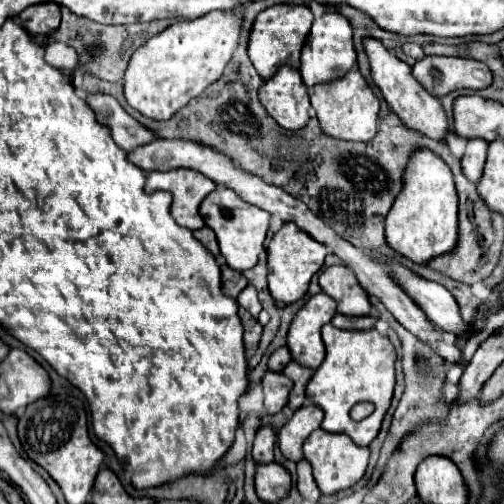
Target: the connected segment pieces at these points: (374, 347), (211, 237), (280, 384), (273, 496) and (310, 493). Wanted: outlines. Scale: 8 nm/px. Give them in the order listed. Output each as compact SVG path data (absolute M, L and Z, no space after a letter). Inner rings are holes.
M326 323L322 327L322 339L326 345L326 359L312 375L306 389L306 399L324 409L326 413L322 421L324 431L346 433L356 445L362 447L370 445L370 441L378 435L382 419L392 403L394 385L396 385L396 369L394 369L396 349L392 341L380 335L376 329L342 331L336 329L332 323ZM360 401L370 401L376 405L376 409L368 419L356 423L350 419L350 409Z
M202 227L202 229L194 231L194 237L196 237L206 249L210 249L216 257L220 255L220 251L218 251L218 243L216 243L216 235L214 235L214 231L212 231L210 227Z
M266 373L262 385L264 385L264 407L270 415L274 415L288 403L292 381L284 373Z
M276 461L256 467L256 493L262 501L274 503L288 495L290 473Z
M306 459L298 463L298 491L308 501L318 501L322 495L314 477L312 477L312 467Z

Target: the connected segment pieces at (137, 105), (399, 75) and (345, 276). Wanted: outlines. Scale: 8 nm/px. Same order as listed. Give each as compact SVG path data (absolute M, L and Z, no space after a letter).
M242 7L212 11L194 21L180 21L148 39L130 59L122 87L128 105L154 121L168 121L210 83L218 81L238 47Z
M364 39L364 49L370 59L372 79L380 87L384 99L388 101L390 109L400 117L400 121L408 129L420 131L420 133L428 135L430 139L444 141L450 127L448 127L448 119L446 119L446 111L444 111L442 103L436 97L432 97L430 93L426 93L426 89L422 89L422 85L418 85L418 81L412 77L412 69L406 63L402 63L396 55L392 55L388 49L384 49L380 41Z
M346 265L326 267L320 275L320 287L338 303L342 315L368 315L372 311L368 293L360 287L354 271Z

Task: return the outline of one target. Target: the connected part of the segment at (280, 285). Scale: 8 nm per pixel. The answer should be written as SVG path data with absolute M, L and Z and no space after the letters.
M286 223L270 241L268 245L268 289L272 297L280 303L294 303L302 299L308 291L312 275L324 265L326 247L318 241L314 241L310 235L296 229L296 225Z

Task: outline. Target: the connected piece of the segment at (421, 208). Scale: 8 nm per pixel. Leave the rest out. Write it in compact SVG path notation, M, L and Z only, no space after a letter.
M416 151L404 171L404 189L386 217L386 243L410 259L426 265L434 257L452 253L458 243L458 195L448 165L432 151Z

